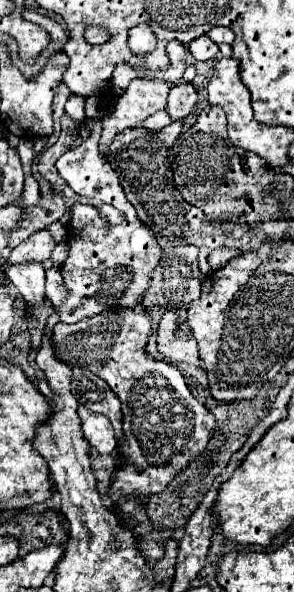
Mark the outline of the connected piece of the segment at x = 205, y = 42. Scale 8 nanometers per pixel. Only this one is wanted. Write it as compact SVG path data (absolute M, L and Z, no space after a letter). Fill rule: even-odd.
M203 35L203 37L189 43L189 51L193 53L193 57L197 61L207 61L207 59L213 59L219 53L219 47L207 35Z

